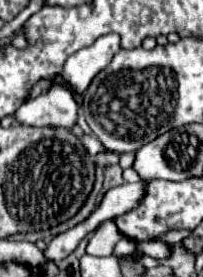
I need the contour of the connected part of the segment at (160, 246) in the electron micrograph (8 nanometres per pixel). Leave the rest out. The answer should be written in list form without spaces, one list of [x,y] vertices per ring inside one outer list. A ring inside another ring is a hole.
[[[143,241],[137,243],[137,249],[153,259],[167,259],[171,257],[171,245],[163,243],[163,241]]]

